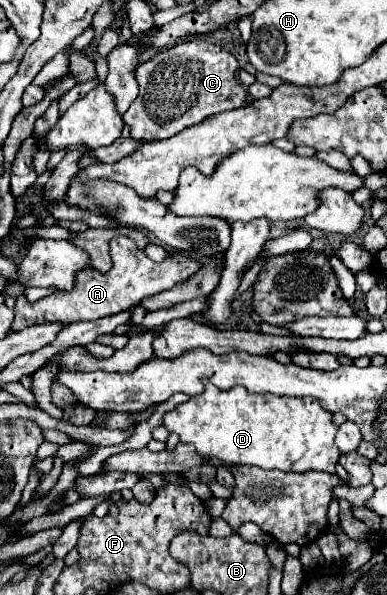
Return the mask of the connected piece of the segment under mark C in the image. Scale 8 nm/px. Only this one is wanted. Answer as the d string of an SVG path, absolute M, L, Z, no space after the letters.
M208 41L180 43L140 63L136 69L140 95L124 113L130 137L140 141L168 139L210 115L242 107L246 103L246 89L236 81L238 67L232 51Z

